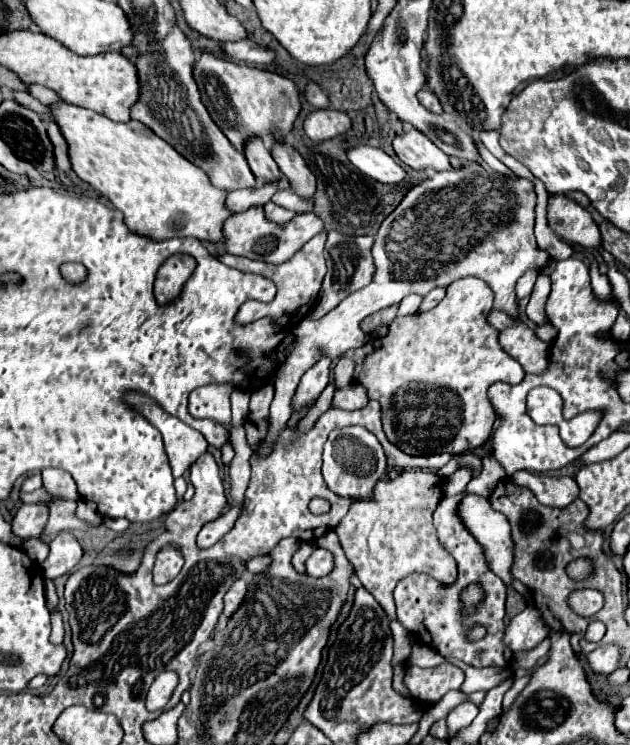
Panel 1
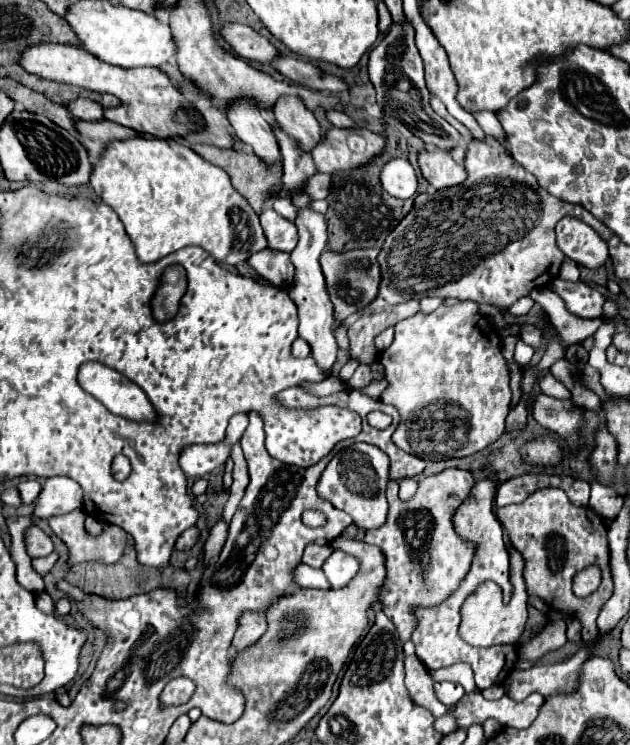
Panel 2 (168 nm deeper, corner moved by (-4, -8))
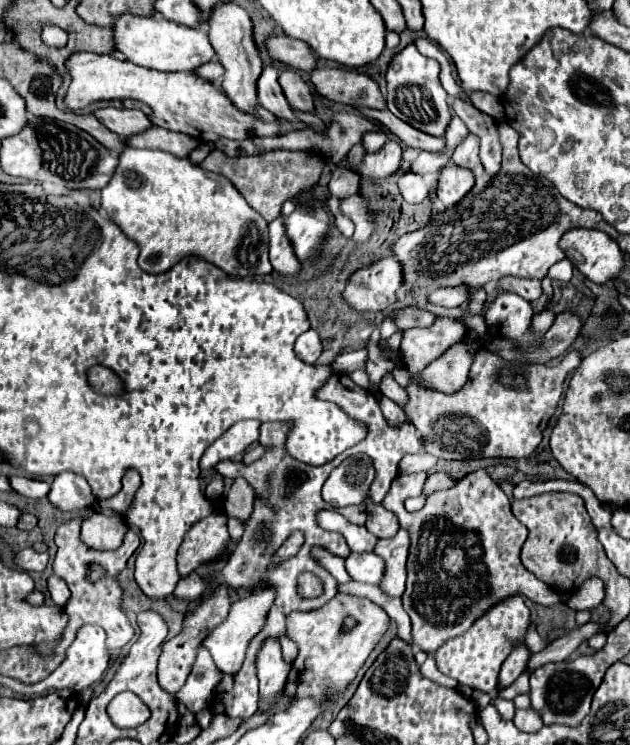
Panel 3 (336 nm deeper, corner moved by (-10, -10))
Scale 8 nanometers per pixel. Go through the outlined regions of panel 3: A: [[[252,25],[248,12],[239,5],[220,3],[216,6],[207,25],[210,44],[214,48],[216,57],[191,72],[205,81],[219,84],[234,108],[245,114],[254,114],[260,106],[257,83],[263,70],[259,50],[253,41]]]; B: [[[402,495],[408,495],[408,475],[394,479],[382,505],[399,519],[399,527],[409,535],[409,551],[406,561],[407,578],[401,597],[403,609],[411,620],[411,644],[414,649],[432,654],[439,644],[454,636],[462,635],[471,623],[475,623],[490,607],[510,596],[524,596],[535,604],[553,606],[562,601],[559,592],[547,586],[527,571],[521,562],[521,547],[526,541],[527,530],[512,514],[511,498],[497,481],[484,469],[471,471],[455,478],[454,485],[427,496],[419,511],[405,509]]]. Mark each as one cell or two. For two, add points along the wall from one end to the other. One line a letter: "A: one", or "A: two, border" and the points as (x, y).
A: two, border (216, 57), (224, 70), (220, 84)
B: one

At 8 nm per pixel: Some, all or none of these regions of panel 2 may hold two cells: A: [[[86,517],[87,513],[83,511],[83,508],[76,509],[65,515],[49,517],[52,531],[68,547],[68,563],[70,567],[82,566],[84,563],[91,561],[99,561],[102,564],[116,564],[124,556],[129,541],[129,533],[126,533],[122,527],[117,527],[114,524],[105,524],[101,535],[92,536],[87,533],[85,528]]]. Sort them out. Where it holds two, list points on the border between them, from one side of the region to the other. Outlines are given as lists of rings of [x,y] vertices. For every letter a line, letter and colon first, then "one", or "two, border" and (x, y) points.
A: one

